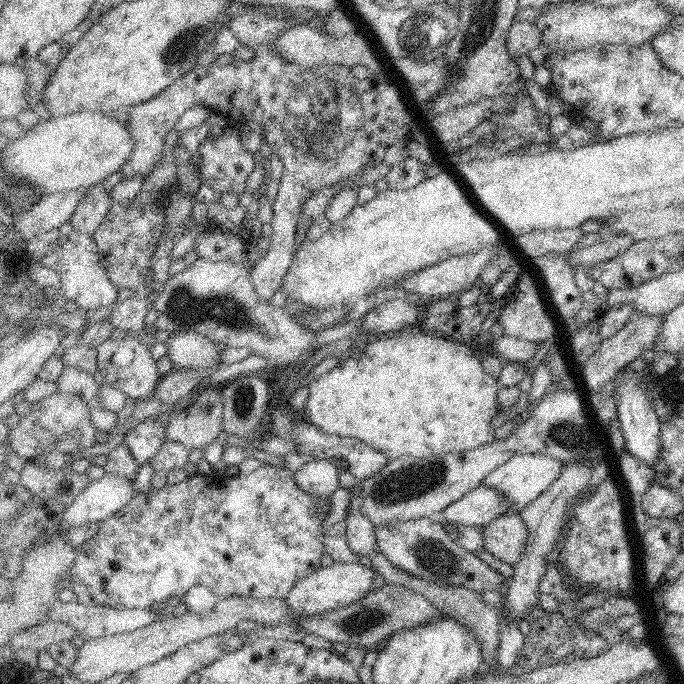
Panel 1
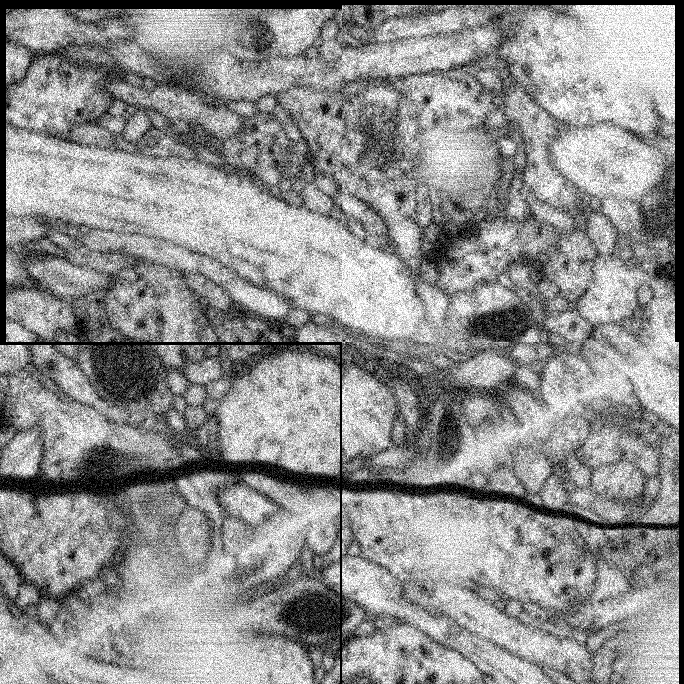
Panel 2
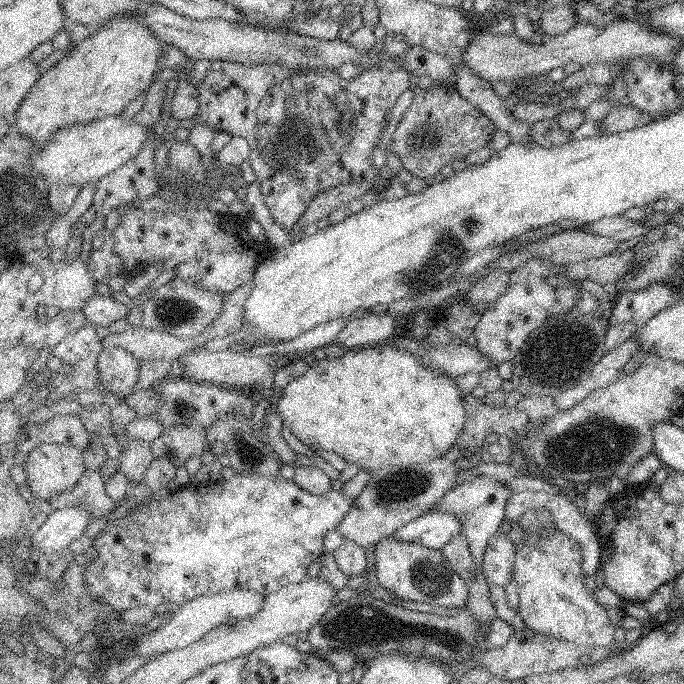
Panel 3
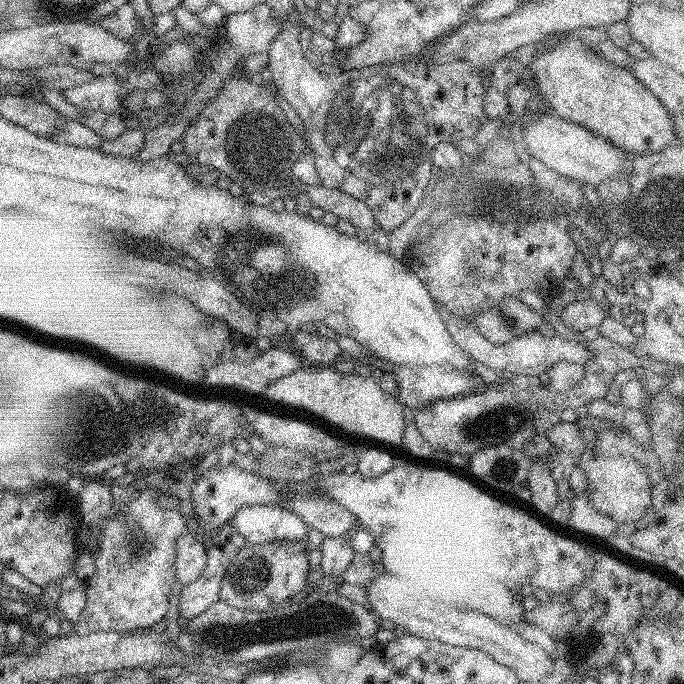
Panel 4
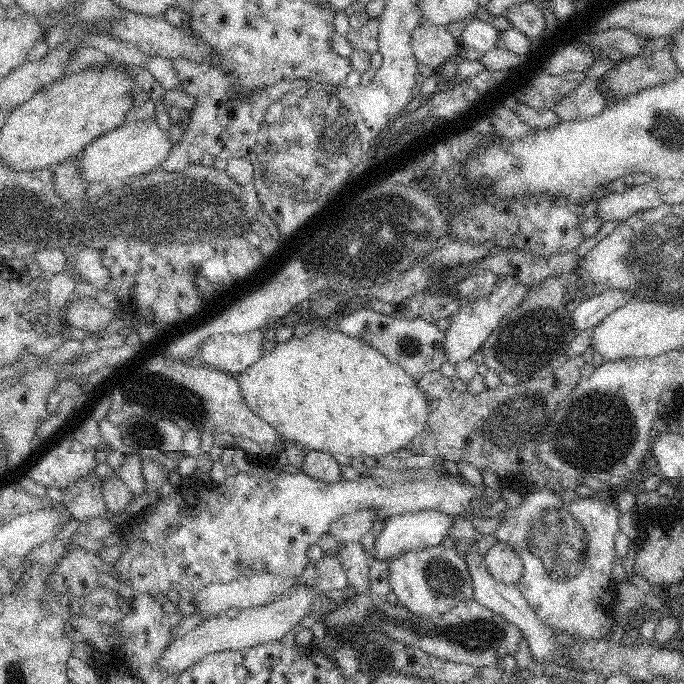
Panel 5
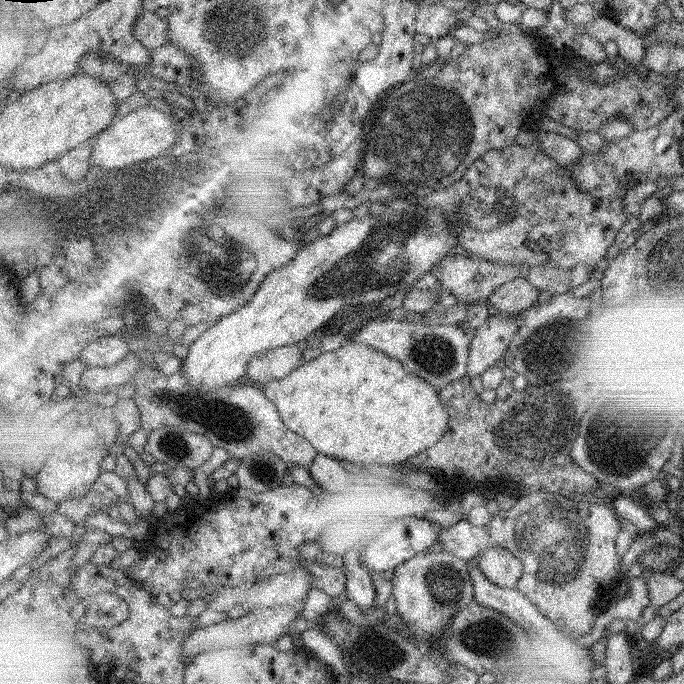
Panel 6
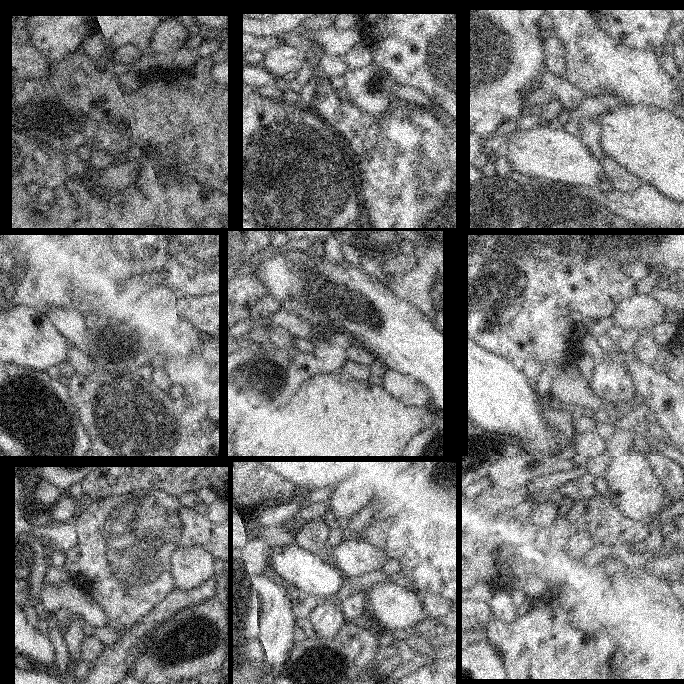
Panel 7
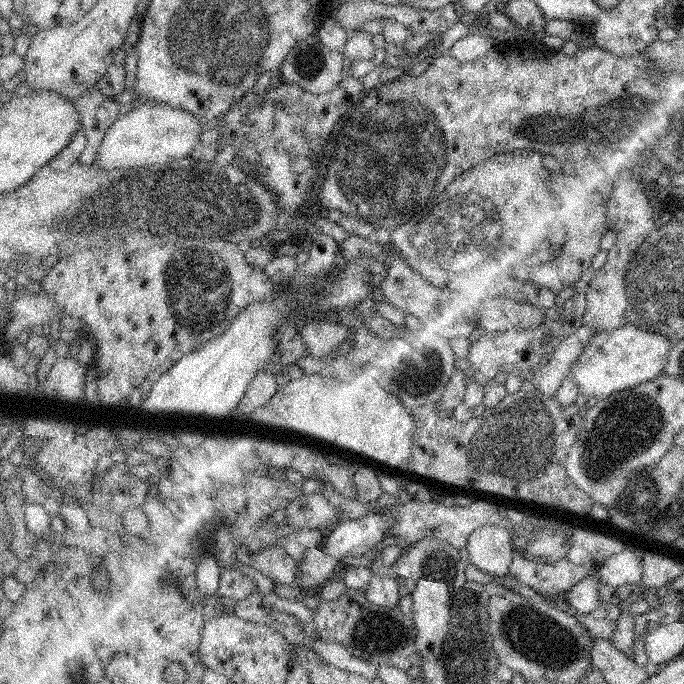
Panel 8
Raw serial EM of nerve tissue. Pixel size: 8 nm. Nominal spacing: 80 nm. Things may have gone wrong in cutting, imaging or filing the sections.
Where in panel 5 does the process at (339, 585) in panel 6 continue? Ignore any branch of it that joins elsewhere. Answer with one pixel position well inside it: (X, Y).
(325, 575)

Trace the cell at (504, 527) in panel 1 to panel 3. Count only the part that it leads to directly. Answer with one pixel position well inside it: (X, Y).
(500, 560)

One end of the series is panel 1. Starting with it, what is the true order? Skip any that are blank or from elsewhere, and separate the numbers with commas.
1, 2, 3, 4, 5, 6, 7, 8

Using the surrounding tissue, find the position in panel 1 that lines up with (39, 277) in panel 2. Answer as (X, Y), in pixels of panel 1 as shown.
(641, 270)

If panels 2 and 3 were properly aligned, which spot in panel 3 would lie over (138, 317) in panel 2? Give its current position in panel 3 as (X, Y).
(558, 301)

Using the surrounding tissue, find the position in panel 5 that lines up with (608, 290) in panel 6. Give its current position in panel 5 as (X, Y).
(581, 283)

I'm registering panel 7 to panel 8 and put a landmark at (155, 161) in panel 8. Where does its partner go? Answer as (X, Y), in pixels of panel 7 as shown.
(531, 177)

